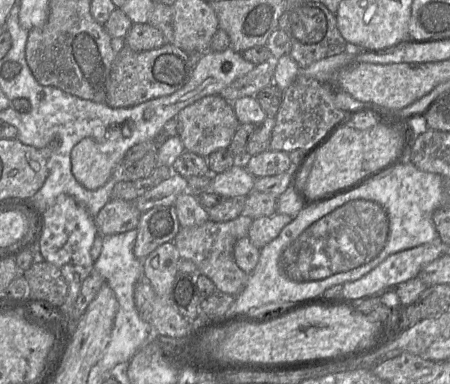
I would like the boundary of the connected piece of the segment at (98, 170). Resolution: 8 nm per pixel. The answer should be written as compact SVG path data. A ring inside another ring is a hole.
M84 138L71 150L71 171L75 179L86 189L102 187L120 165L118 157L104 153L92 138Z

